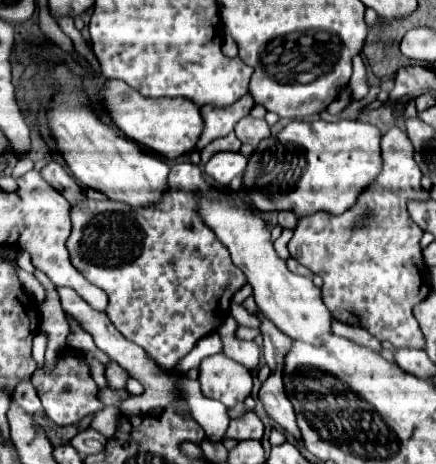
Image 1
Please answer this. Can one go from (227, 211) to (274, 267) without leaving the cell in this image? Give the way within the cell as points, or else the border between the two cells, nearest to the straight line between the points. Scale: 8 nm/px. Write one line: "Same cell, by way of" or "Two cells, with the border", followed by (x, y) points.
Same cell, by way of (249, 241)

